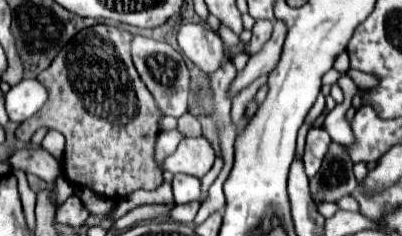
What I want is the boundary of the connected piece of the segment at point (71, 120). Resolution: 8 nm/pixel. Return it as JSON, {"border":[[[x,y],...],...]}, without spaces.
{"border":[[[106,25],[82,29],[68,45],[58,51],[52,65],[38,75],[38,81],[48,89],[48,101],[16,131],[16,137],[26,143],[32,139],[38,127],[60,131],[66,137],[66,151],[62,159],[62,171],[66,179],[74,185],[88,185],[98,195],[110,199],[126,197],[136,189],[150,191],[160,187],[160,183],[164,181],[160,169],[154,163],[154,143],[158,137],[162,113],[142,79],[134,71],[130,41],[132,35],[128,31],[110,31],[110,27]]]}

